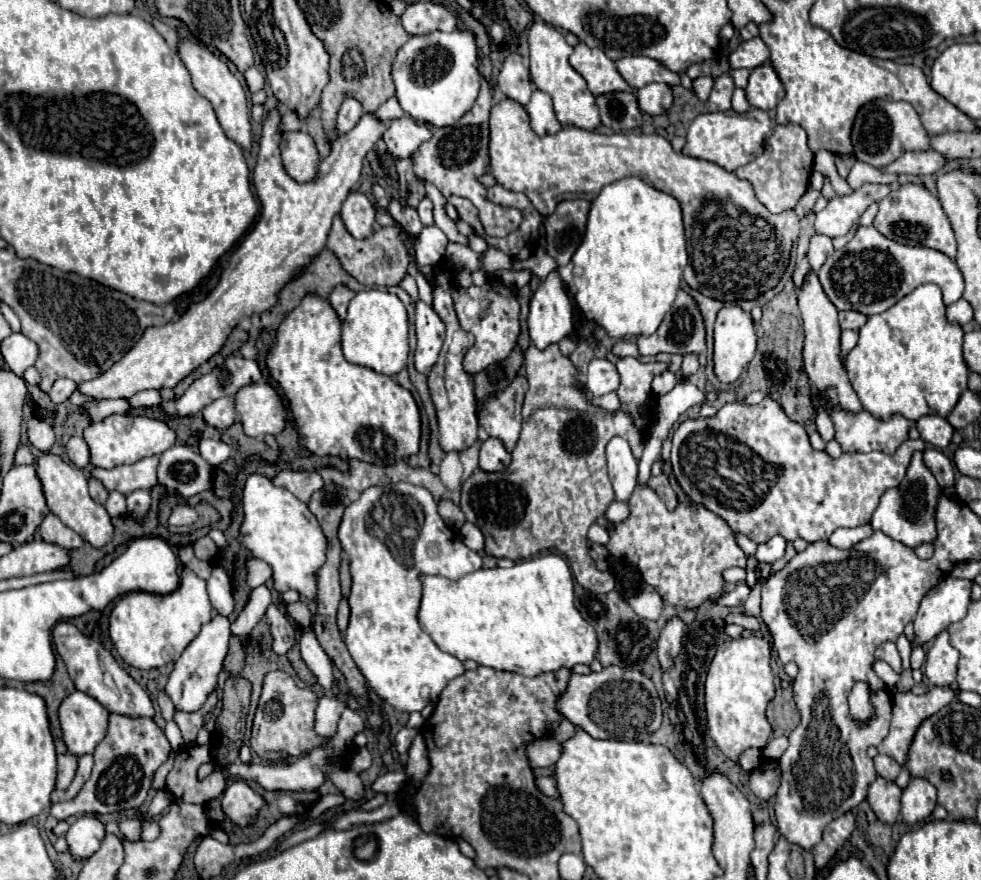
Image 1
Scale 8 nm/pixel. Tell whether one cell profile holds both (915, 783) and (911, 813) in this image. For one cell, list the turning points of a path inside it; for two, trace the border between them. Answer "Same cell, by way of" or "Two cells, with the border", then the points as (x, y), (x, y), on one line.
Same cell, by way of (910, 810)

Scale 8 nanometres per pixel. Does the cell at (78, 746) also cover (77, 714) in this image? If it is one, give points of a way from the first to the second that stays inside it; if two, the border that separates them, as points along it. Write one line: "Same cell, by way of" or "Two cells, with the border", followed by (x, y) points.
Same cell, by way of (75, 730)

